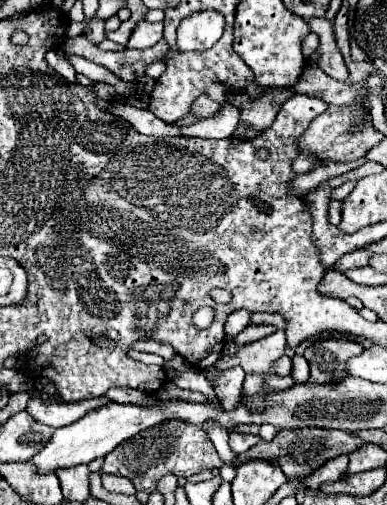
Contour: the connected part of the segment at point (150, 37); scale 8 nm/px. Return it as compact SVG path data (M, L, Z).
M143 21L137 24L127 44L128 48L147 49L154 46L163 37L164 21L150 23Z

